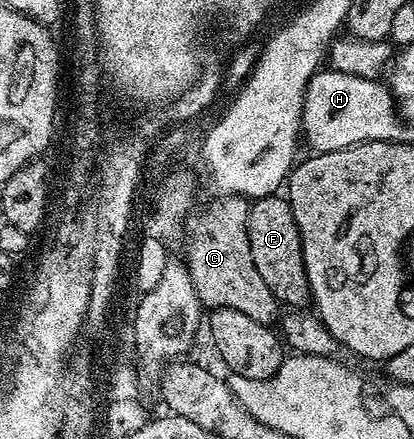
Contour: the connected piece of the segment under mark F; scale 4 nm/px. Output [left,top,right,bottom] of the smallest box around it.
[248,195,309,309]

